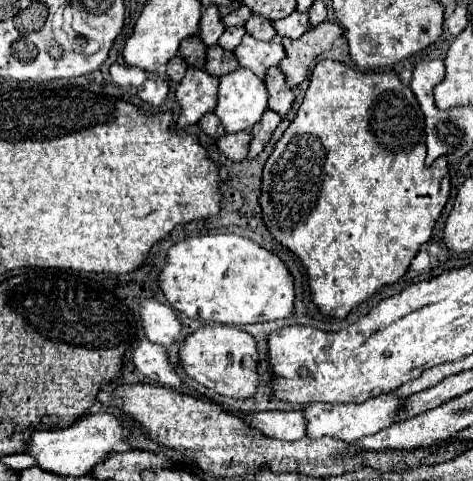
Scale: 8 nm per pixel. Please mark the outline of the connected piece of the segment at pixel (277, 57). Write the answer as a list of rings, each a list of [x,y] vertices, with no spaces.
[[[246,33],[242,43],[234,49],[234,55],[240,61],[240,67],[250,69],[264,79],[268,67],[280,65],[284,59],[284,45],[280,41],[260,41]]]

